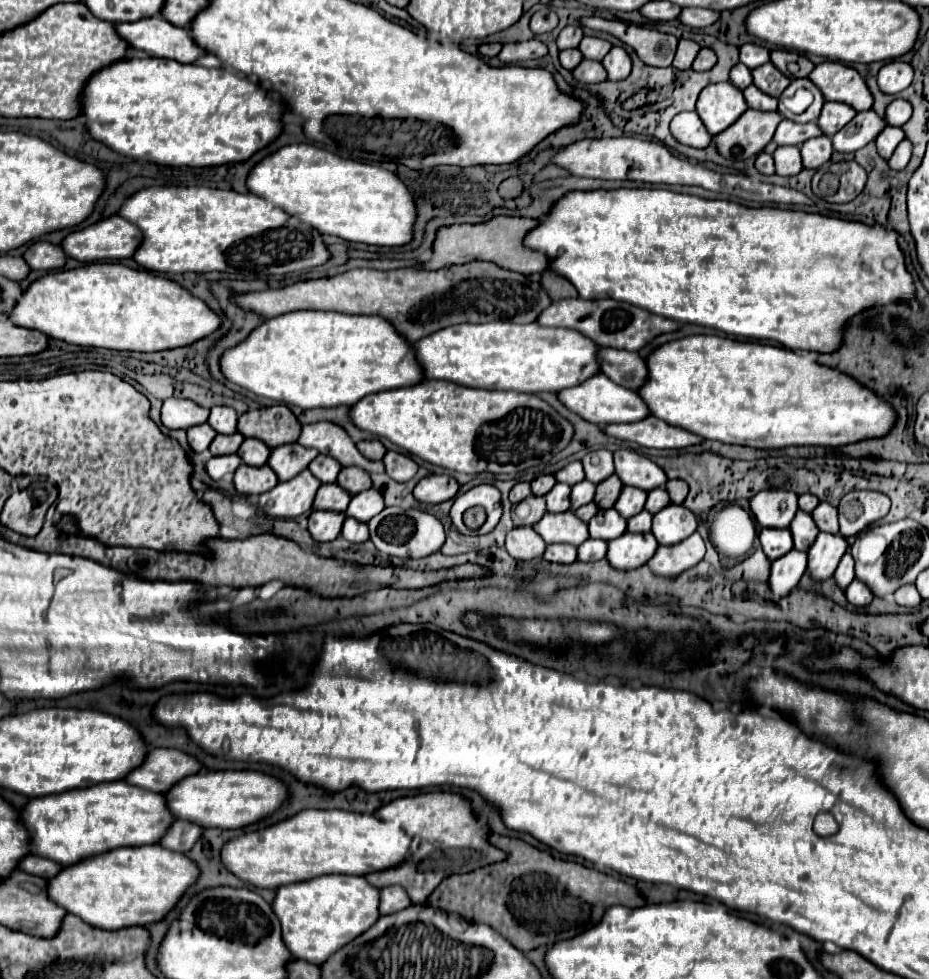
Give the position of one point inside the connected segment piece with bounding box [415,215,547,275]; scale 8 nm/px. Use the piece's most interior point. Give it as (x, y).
(498, 240)

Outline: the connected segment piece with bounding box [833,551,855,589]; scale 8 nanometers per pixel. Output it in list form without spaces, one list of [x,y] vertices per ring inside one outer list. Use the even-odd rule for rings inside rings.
[[[847,551],[847,553],[843,555],[843,559],[839,561],[839,567],[837,567],[833,579],[837,581],[837,585],[839,585],[841,589],[845,589],[845,587],[855,579],[855,573],[853,573],[853,557],[851,557],[849,551]]]

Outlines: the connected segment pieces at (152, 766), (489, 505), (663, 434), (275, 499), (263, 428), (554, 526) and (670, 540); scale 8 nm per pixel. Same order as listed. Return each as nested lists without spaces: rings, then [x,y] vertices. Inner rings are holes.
[[[151,749],[143,763],[127,773],[123,781],[147,791],[163,793],[163,789],[169,789],[171,783],[179,781],[179,777],[187,777],[187,773],[197,773],[199,769],[201,765],[183,751]]]
[[[477,485],[477,487],[469,489],[467,493],[463,493],[455,499],[449,515],[451,515],[453,525],[459,529],[459,533],[463,533],[463,535],[485,535],[485,533],[493,531],[501,519],[501,493],[493,485]],[[475,505],[481,505],[487,511],[487,521],[483,527],[471,531],[463,525],[461,517],[469,507],[475,507]]]
[[[651,415],[637,423],[605,425],[603,433],[623,441],[637,441],[639,445],[653,449],[681,449],[703,441],[683,429],[671,429],[671,425],[667,425],[665,421],[657,421],[657,417]]]
[[[305,469],[291,481],[277,483],[277,487],[259,495],[257,505],[271,517],[293,519],[311,509],[319,485],[319,479],[315,479],[311,471]]]
[[[275,405],[243,413],[237,431],[243,437],[255,437],[267,443],[269,449],[275,449],[279,445],[295,443],[301,433],[301,423],[285,405]]]
[[[573,511],[545,513],[545,517],[537,521],[533,529],[543,537],[545,543],[569,543],[577,547],[581,541],[589,539],[587,523],[583,523]]]
[[[667,505],[653,515],[653,529],[659,545],[675,545],[687,539],[697,529],[697,517],[683,505]]]

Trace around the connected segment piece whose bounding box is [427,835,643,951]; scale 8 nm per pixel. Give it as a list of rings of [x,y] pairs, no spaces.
[[[489,835],[487,841],[507,853],[507,859],[443,879],[427,897],[427,905],[443,911],[457,911],[473,923],[485,923],[519,951],[551,945],[551,941],[561,941],[563,937],[575,937],[575,933],[597,925],[603,911],[611,905],[643,905],[639,893],[615,877],[587,869],[579,863],[555,859],[519,839]]]

